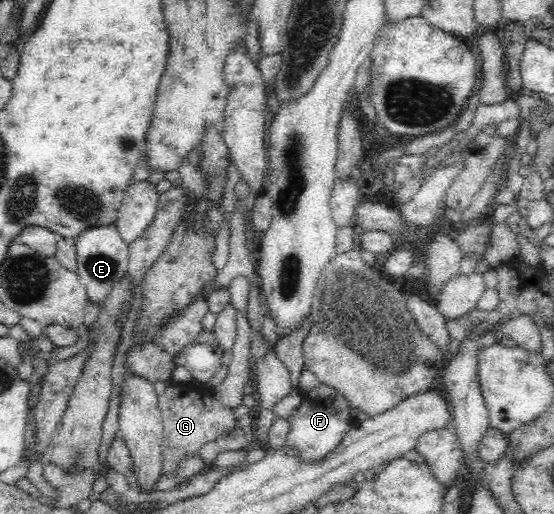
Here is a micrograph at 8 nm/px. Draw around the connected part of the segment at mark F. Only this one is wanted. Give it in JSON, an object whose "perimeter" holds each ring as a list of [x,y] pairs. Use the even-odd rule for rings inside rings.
{"perimeter":[[[319,383],[314,389],[302,393],[300,405],[288,416],[290,433],[285,445],[296,448],[302,460],[316,461],[326,457],[356,423],[350,415],[350,403],[333,387]]]}

